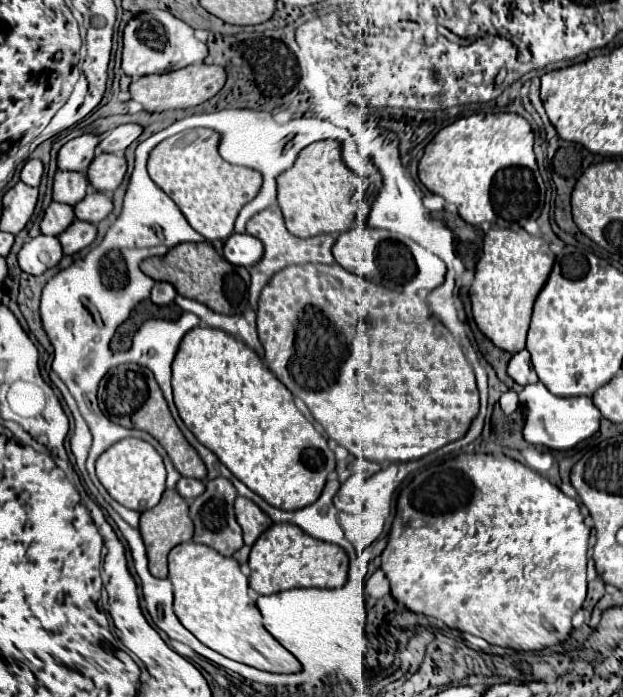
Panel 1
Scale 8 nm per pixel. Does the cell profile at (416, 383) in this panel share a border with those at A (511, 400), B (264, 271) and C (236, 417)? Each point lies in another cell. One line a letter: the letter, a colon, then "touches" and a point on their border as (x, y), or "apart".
A: apart
B: touches (284, 268)
C: touches (281, 381)

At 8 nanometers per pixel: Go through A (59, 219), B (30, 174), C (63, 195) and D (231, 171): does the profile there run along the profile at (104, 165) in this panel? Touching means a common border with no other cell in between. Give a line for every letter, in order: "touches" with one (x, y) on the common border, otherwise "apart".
A: apart
B: apart
C: touches (88, 180)
D: apart

